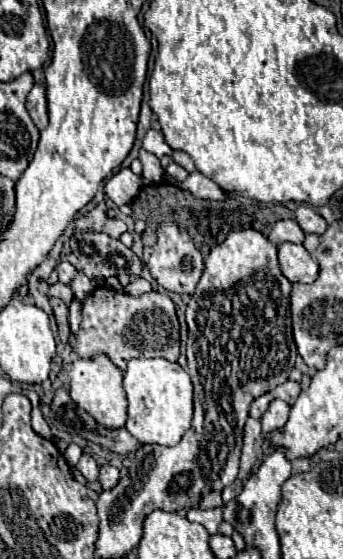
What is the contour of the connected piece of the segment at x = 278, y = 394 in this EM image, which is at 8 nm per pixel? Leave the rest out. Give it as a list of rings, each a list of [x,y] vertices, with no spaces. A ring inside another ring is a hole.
[[[286,380],[284,384],[280,384],[278,388],[272,390],[272,396],[274,398],[280,398],[280,400],[284,400],[290,406],[296,402],[298,394],[300,394],[300,384],[298,382],[292,382],[292,380]]]

